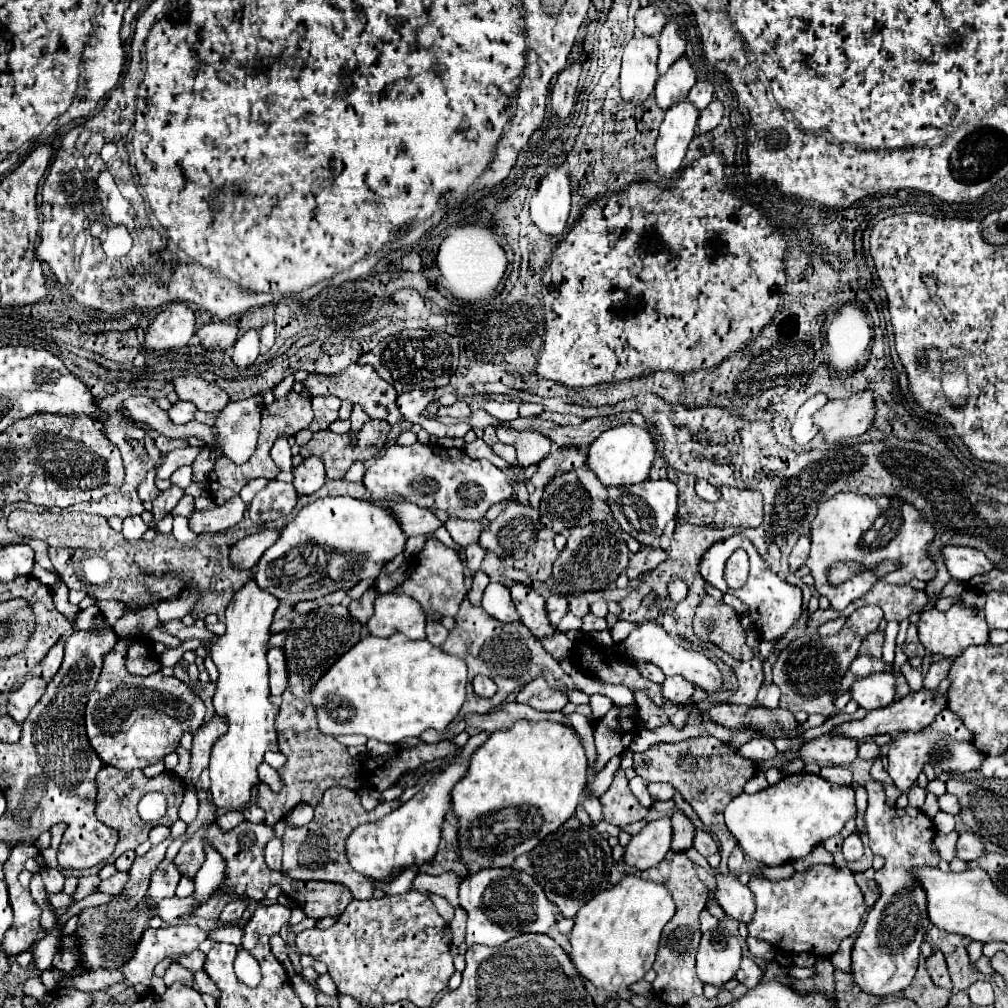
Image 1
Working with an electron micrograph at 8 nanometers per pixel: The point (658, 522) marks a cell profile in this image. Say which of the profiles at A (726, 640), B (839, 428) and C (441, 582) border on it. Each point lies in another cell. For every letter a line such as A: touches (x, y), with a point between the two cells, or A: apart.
A: apart
B: apart
C: apart

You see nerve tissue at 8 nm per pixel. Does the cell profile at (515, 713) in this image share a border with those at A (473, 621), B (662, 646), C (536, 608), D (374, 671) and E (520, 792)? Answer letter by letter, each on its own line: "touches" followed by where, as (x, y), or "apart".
A: touches (478, 713)
B: apart
C: apart
D: touches (440, 730)
E: touches (530, 721)

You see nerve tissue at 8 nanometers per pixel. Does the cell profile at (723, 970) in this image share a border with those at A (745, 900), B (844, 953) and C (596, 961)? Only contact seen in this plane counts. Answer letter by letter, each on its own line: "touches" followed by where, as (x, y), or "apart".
A: touches (732, 917)
B: apart
C: apart

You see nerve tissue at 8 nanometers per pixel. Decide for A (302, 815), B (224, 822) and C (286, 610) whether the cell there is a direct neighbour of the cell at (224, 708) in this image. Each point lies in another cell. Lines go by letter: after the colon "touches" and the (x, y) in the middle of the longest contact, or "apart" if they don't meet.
A: apart
B: touches (229, 809)
C: touches (272, 618)

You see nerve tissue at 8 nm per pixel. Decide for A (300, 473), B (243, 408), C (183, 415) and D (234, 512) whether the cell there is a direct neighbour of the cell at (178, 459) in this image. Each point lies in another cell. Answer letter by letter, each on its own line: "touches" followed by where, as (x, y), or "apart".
A: apart
B: touches (196, 457)
C: apart
D: apart

